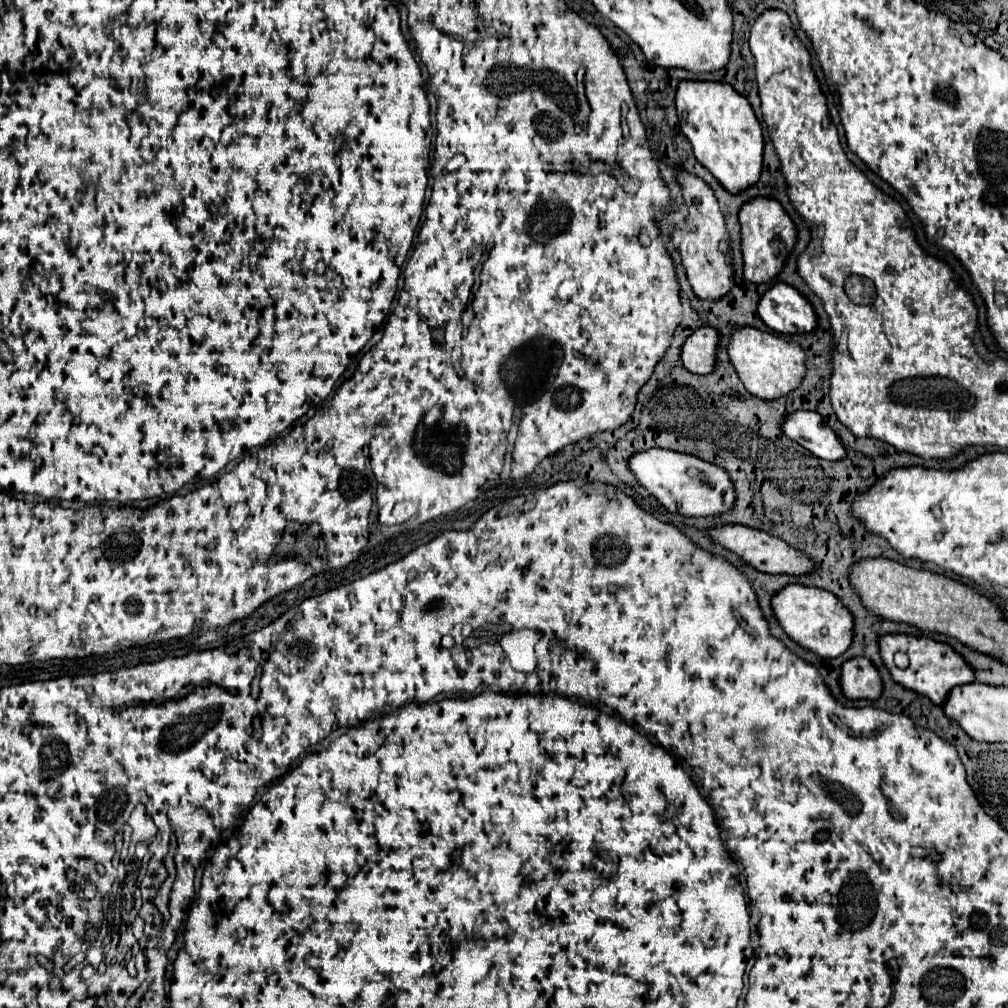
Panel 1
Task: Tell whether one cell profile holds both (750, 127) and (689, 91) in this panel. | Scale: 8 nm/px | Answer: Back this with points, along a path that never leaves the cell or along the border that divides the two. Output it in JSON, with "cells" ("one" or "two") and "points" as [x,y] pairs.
{"cells":"one","points":[[726,123]]}

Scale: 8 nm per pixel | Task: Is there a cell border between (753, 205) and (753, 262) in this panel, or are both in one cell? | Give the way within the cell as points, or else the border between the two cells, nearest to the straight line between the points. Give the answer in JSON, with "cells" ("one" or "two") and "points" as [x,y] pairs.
{"cells":"one","points":[[753,245]]}

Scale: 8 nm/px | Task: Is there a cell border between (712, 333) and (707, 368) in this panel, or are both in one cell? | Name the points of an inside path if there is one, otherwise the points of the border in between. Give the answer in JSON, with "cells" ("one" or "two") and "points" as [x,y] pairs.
{"cells":"one","points":[[708,351]]}

